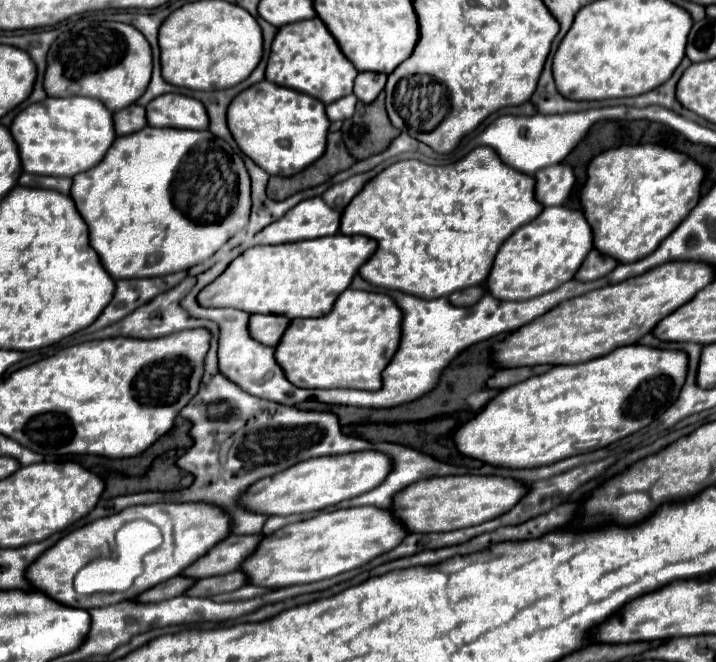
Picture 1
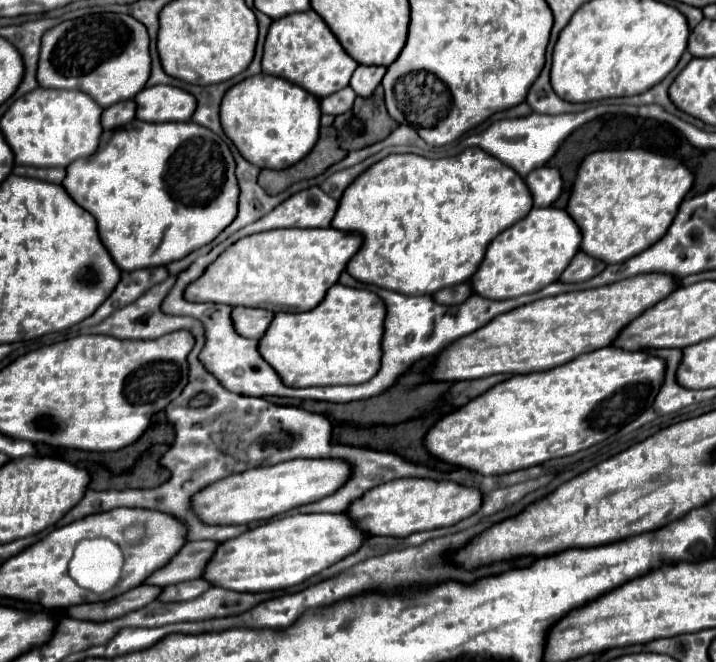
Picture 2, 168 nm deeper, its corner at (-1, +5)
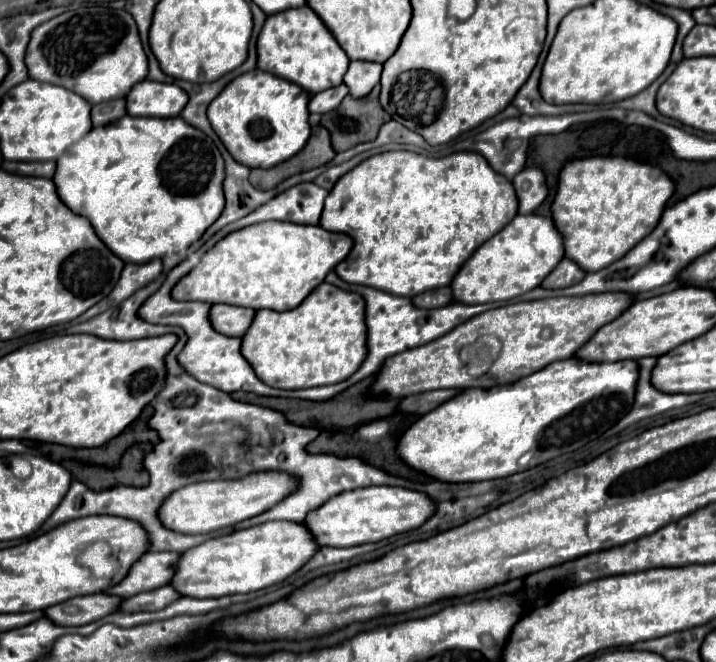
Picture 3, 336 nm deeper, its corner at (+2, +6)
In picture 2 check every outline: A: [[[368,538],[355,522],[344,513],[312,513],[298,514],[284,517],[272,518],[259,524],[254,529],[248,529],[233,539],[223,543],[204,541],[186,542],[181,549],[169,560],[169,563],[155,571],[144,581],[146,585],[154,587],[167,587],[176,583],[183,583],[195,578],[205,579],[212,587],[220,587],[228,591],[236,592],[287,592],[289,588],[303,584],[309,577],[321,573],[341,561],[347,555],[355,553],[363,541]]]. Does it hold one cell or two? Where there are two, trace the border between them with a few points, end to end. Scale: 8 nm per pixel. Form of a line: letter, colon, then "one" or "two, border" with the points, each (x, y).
A: two, border (218, 544), (209, 556), (204, 569), (199, 575), (200, 577)

